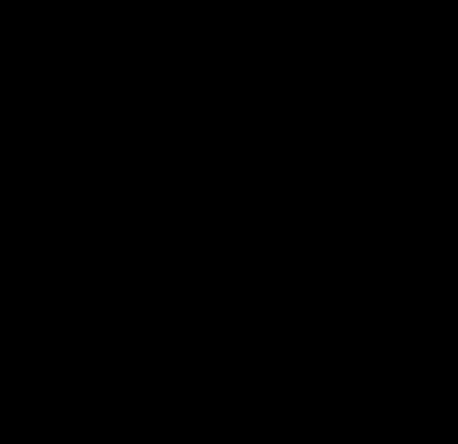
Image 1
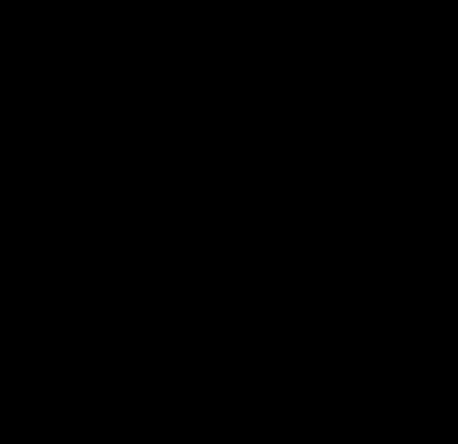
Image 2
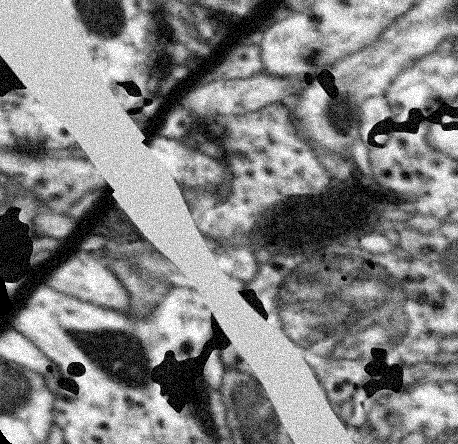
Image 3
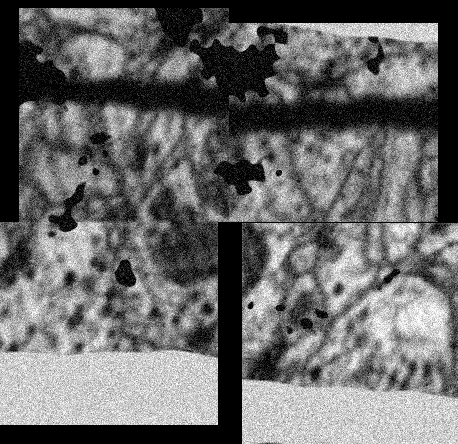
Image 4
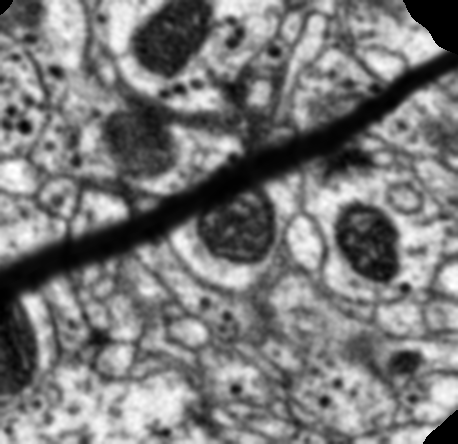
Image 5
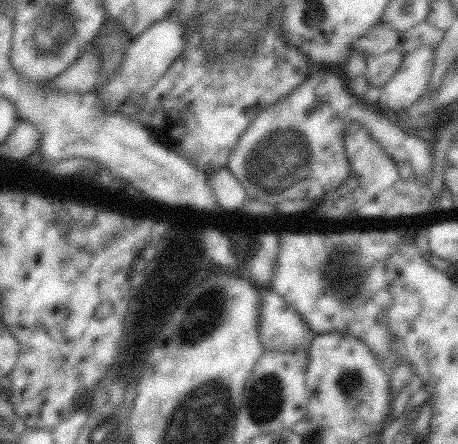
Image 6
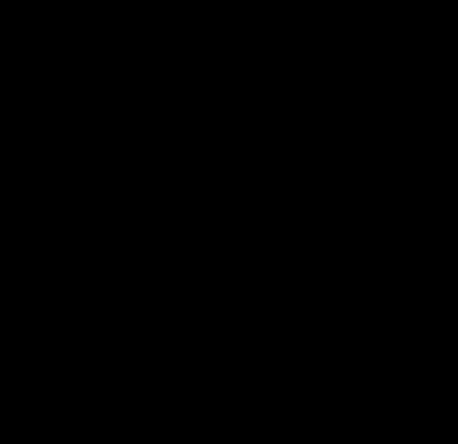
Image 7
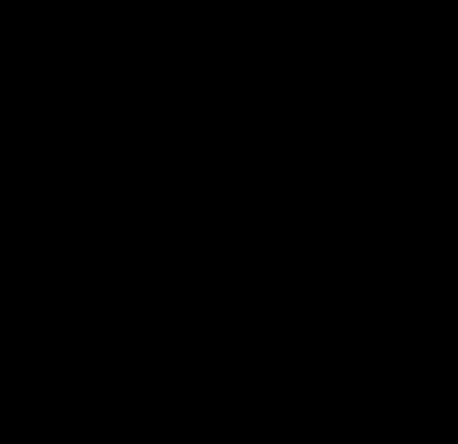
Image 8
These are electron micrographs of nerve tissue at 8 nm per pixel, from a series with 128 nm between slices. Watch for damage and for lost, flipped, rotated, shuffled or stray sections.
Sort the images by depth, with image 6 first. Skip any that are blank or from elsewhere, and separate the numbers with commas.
6, 3, 5, 4

